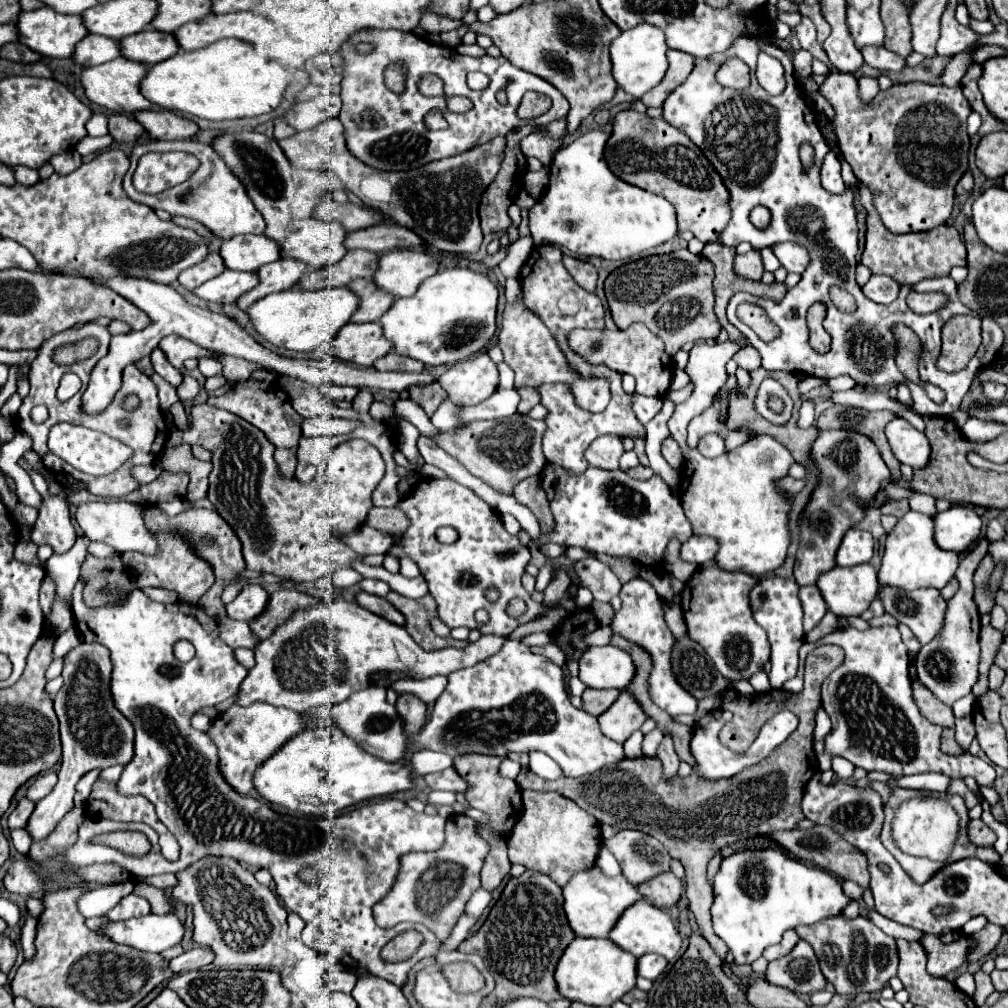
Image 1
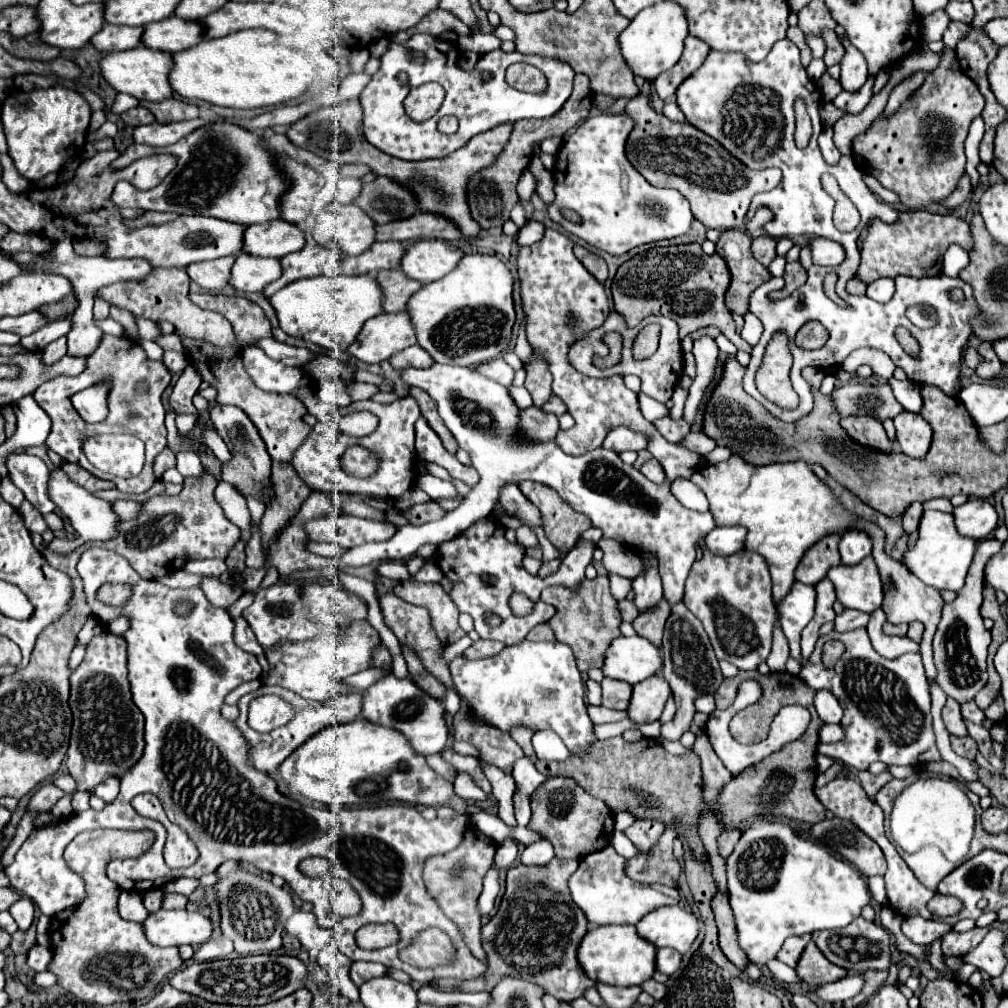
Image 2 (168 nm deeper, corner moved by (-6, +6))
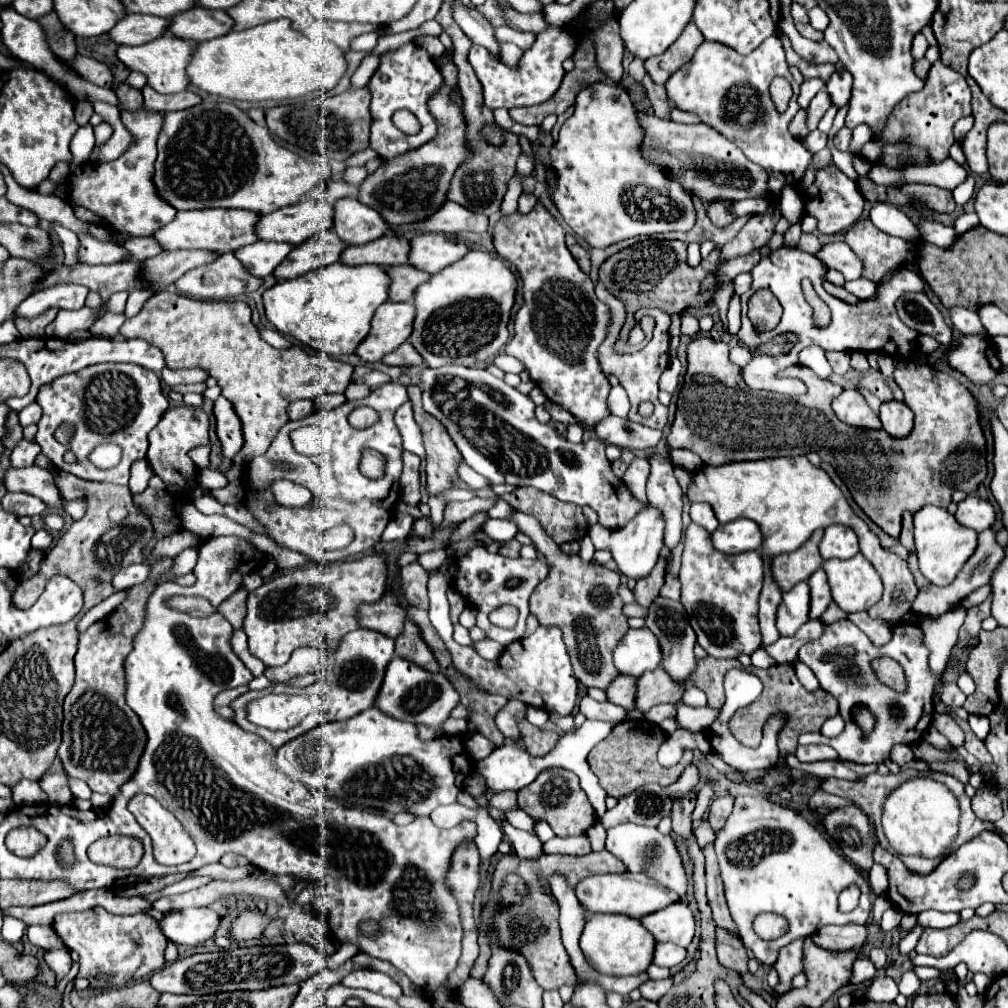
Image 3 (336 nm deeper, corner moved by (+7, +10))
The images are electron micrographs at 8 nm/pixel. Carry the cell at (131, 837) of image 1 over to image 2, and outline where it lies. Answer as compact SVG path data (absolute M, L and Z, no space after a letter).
M94 830L94 832L82 832L78 834L66 848L66 862L68 866L82 876L86 898L72 908L66 908L58 914L54 914L50 918L50 950L52 950L52 960L48 964L48 970L58 978L58 986L62 986L64 990L68 990L70 994L74 994L76 998L80 998L82 1002L90 1002L90 1004L134 1004L140 1000L146 1000L154 994L156 986L162 982L162 978L166 978L170 972L176 972L176 968L180 968L184 964L184 960L178 954L178 948L158 948L154 944L150 944L144 938L142 926L136 922L126 922L118 916L116 904L118 904L118 896L120 890L118 886L114 886L114 882L110 882L110 878L106 876L106 864L110 858L138 858L144 854L144 850L148 850L156 840L156 834L152 830Z

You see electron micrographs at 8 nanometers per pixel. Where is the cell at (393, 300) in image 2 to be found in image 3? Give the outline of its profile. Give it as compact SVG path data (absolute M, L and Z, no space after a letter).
M399 264L399 266L389 266L385 268L393 280L391 290L389 290L389 300L391 302L413 302L413 294L417 286L427 282L431 274L425 274L423 270L417 270L415 266L409 264Z

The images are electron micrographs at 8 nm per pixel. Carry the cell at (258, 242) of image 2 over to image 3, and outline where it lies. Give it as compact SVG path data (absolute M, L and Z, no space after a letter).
M313 198L263 214L257 224L257 236L261 240L289 242L295 246L323 230L333 230L333 204Z

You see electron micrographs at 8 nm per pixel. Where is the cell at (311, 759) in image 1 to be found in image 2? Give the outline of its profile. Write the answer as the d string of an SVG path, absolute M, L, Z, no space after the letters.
M356 718L350 724L328 726L314 738L308 738L306 744L298 746L298 750L282 762L280 776L290 790L312 802L334 806L376 806L392 800L438 806L454 794L452 784L434 774L426 758L416 754L402 734L386 726L376 726L364 718Z

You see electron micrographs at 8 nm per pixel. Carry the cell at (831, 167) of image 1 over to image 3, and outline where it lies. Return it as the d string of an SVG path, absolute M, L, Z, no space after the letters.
M809 132L807 134L807 138L803 140L803 144L805 144L805 148L809 150L809 152L819 152L819 150L823 150L825 148L825 144L827 144L827 134L823 134L823 132Z

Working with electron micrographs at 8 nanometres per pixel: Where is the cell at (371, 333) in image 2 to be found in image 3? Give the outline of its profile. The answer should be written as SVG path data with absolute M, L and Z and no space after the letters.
M385 302L373 316L371 332L357 348L365 362L379 362L385 354L397 350L413 330L415 306L411 302Z

